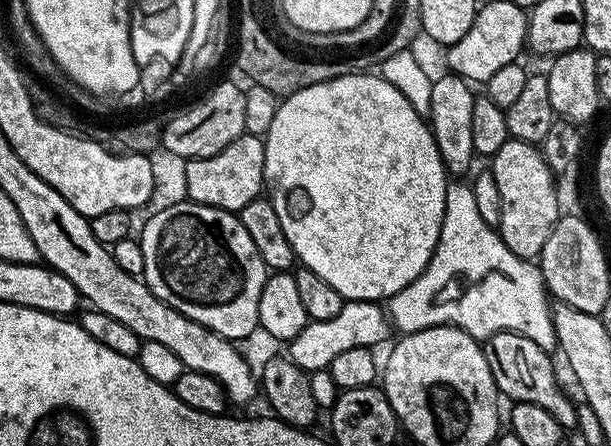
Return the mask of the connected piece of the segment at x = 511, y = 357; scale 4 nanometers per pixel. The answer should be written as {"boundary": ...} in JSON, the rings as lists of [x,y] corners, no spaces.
{"boundary":[[[498,332],[485,341],[484,351],[488,358],[488,370],[492,370],[492,378],[496,382],[499,393],[510,402],[540,406],[560,422],[564,430],[575,427],[577,414],[575,401],[566,397],[564,389],[558,385],[558,376],[554,373],[551,353],[543,352],[532,338],[524,338],[519,332]]]}

